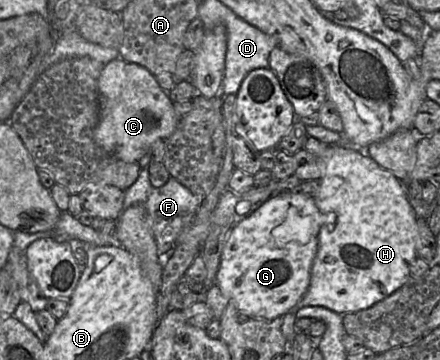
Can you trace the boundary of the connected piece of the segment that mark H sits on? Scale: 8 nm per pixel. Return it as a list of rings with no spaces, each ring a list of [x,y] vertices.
[[[310,135],[304,145],[304,149],[321,157],[325,162],[325,173],[323,177],[319,179],[319,191],[317,196],[314,198],[317,207],[324,214],[324,223],[318,236],[318,248],[311,267],[309,288],[300,301],[294,307],[292,307],[290,312],[282,317],[281,331],[287,343],[291,343],[295,336],[295,321],[297,320],[296,313],[299,309],[307,306],[322,306],[334,311],[337,314],[344,315],[370,308],[374,304],[393,294],[408,281],[408,279],[411,277],[412,263],[417,257],[416,242],[418,233],[418,217],[410,204],[410,196],[407,196],[407,185],[404,184],[404,181],[399,180],[390,171],[382,168],[364,150],[356,151],[339,144],[324,143],[314,137],[311,137]]]

